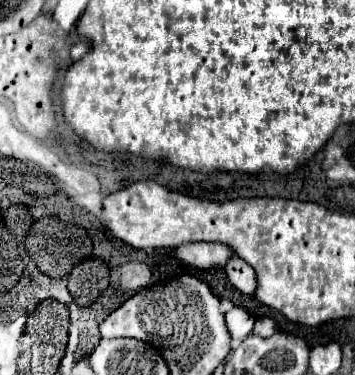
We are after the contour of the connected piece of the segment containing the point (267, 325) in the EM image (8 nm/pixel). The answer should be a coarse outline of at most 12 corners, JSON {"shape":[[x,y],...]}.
{"shape":[[271,317],[258,318],[254,334],[272,336],[277,325]]}

